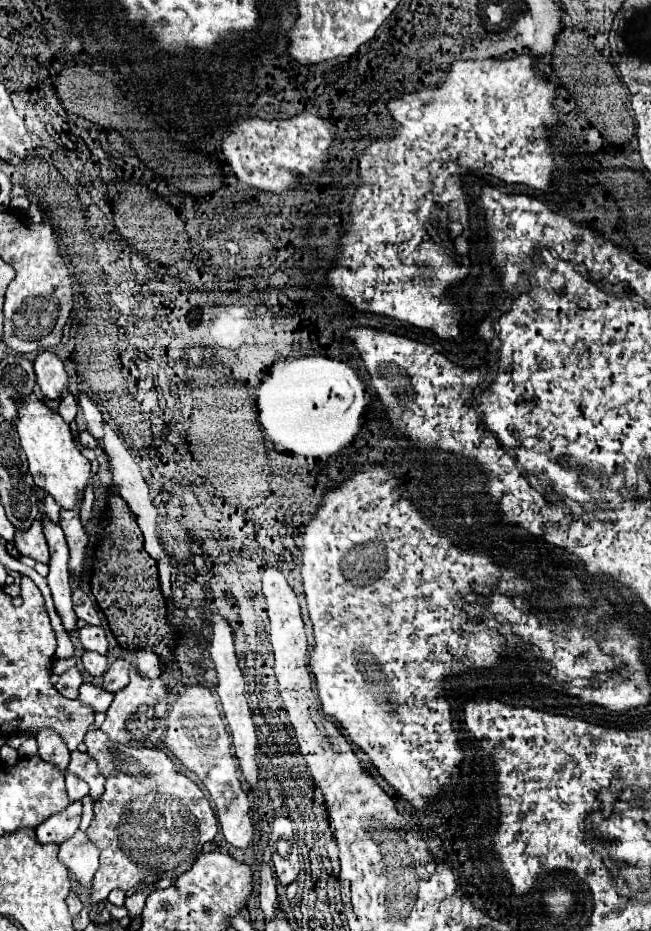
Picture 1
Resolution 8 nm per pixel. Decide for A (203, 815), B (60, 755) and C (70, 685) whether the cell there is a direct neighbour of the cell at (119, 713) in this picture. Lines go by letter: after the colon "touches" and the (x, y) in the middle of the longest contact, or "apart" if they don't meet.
A: touches (122, 743)
B: apart
C: apart

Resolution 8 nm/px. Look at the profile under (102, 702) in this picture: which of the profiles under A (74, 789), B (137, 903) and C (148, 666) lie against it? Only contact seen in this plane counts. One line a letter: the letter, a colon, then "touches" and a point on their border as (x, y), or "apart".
A: apart
B: apart
C: apart

